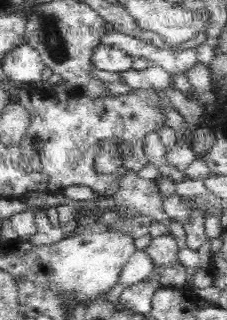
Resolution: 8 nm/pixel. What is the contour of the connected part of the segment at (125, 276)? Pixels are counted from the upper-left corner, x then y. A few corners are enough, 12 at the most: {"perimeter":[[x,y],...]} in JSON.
{"perimeter":[[136,248],[107,294],[116,304],[125,286],[147,280],[156,266],[146,249]]}

